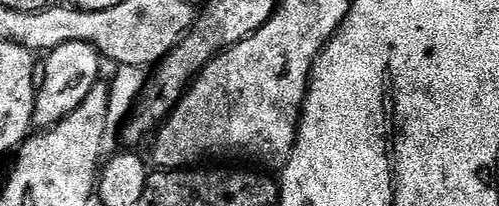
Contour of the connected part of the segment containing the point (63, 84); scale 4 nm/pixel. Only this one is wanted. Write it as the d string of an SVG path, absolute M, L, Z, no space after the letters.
M69 42L60 44L45 55L46 67L41 67L40 81L34 95L34 123L38 128L49 128L60 120L64 120L80 104L84 104L84 96L92 92L92 88L100 81L98 74L104 67L103 59L91 42Z

